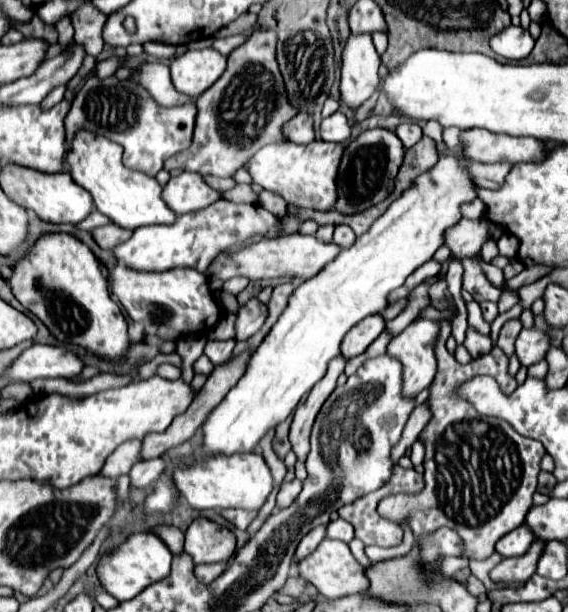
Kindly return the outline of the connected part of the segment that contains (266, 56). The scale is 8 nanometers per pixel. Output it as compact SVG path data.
M256 30L236 52L228 56L228 66L220 80L198 96L196 130L190 148L174 154L164 162L166 170L184 168L204 176L232 176L248 158L268 142L282 142L282 124L288 122L296 108L286 100L284 82L276 64L276 32Z

